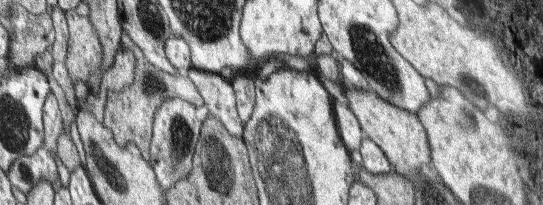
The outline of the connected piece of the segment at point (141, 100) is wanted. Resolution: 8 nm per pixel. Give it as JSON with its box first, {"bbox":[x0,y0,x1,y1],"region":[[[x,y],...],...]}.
{"bbox":[103,41,202,159],"region":[[[122,41],[122,49],[132,49],[136,57],[136,70],[134,70],[134,80],[132,84],[126,84],[119,93],[107,91],[106,104],[104,107],[103,126],[113,131],[115,141],[118,146],[124,146],[132,143],[142,150],[142,155],[146,159],[150,158],[150,143],[153,135],[153,120],[156,111],[166,99],[181,98],[195,105],[202,103],[202,97],[198,95],[194,82],[188,78],[188,73],[174,72],[174,74],[158,69],[152,65],[146,57],[142,57],[142,50],[136,43],[126,43]]]}

